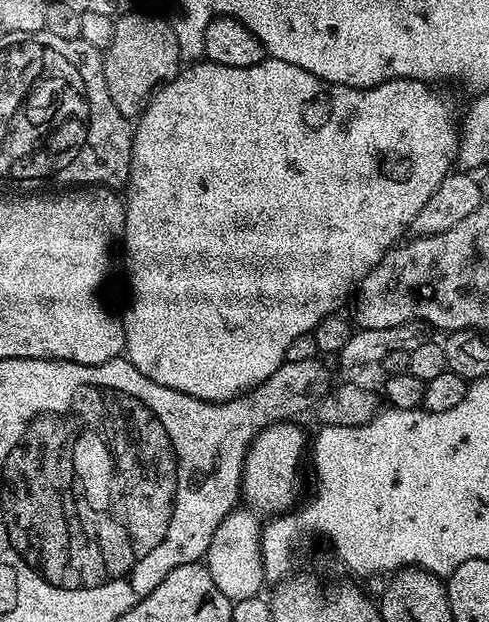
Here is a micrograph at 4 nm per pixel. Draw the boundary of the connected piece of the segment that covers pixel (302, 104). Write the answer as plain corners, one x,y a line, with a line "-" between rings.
266,57
266,59
265,59
265,61
264,61
264,62
260,62
260,63
259,63
259,64
251,64
251,68
227,68
227,64
215,64
215,63
214,63
214,62
210,62
210,61
208,61
208,60
198,60
198,61
196,61
196,62
194,62
194,63
192,63
192,65
190,65
190,66
189,66
189,67
188,67
188,68
185,68
185,69
182,69
182,71
181,71
181,73
180,73
180,74
178,74
178,75
177,75
177,77
176,77
176,78
172,78
172,80
171,80
171,81
169,81
169,82
167,82
167,83
165,83
165,85
164,85
164,86
162,86
162,87
161,87
161,89
160,89
160,90
158,90
158,91
157,91
157,93
156,93
156,94
154,94
154,95
153,95
153,97
152,97
152,98
150,98
150,99
149,99
149,101
148,101
148,103
147,103
147,105
146,105
146,107
145,107
145,111
143,111
143,112
142,112
142,113
141,113
141,114
140,114
140,115
139,115
139,117
138,117
138,118
137,118
137,119
136,119
136,122
135,122
135,129
134,129
134,131
133,131
133,159
132,159
132,160
131,160
131,172
130,172
130,173
129,173
129,180
128,180
128,183
127,183
127,191
128,191
128,190
129,190
129,195
127,195
127,196
126,196
126,195
124,195
124,198
123,198
123,201
124,201
124,203
125,203
125,233
124,233
124,235
123,235
123,246
124,246
124,242
125,242
125,274
126,274
126,276
127,276
127,277
129,277
129,307
127,307
127,308
126,308
126,310
125,310
125,314
124,314
124,313
123,313
123,325
124,325
124,328
125,328
125,349
124,349
124,351
123,351
123,354
124,354
124,357
126,357
126,358
128,358
128,360
129,360
129,363
130,363
130,364
132,364
132,366
134,366
134,367
135,367
135,368
139,368
139,372
143,372
143,376
147,376
147,380
155,380
155,384
163,384
163,388
175,388
175,389
176,389
176,390
178,390
178,391
179,391
179,392
183,392
183,393
184,393
184,394
190,394
190,395
191,395
191,396
195,396
195,397
196,397
196,398
198,398
198,399
199,399
199,400
207,400
207,401
208,401
208,402
229,402
229,401
230,401
230,400
231,400
231,399
233,399
233,398
237,398
237,397
239,397
239,395
241,395
241,394
243,394
243,393
246,393
246,392
248,392
248,391
250,391
250,390
253,390
253,389
254,389
254,388
256,388
256,387
257,387
257,386
258,386
258,385
259,385
259,384
263,384
263,380
267,380
267,376
271,376
271,372
275,372
275,368
279,368
279,367
280,367
280,366
281,366
281,363
282,363
282,362
284,362
284,361
285,361
285,353
286,353
286,352
287,352
287,348
288,348
288,346
289,346
289,345
291,345
291,340
295,340
295,336
303,336
303,335
304,335
304,334
312,334
312,332
313,332
313,329
315,329
315,328
316,328
316,326
317,326
317,325
318,325
318,324
319,324
319,320
320,320
320,319
321,319
321,318
326,318
326,317
327,317
327,315
329,315
329,314
335,314
335,313
338,313
338,311
340,311
340,310
341,310
341,309
342,309
342,307
341,307
341,305
343,305
343,304
344,304
344,302
345,302
345,301
347,301
347,300
348,300
348,298
349,298
349,301
350,301
350,298
351,298
351,295
352,295
352,294
353,294
353,293
354,293
354,290
355,290
355,287
356,287
356,286
357,286
357,285
358,285
358,284
359,284
359,283
361,283
361,281
363,281
363,280
364,280
364,279
365,279
365,278
366,278
366,276
368,276
368,274
369,274
369,273
371,273
371,272
372,272
372,271
373,271
373,270
374,270
374,268
375,268
375,267
377,267
377,265
378,265
378,264
379,264
379,260
383,260
383,259
384,259
384,258
385,258
385,254
386,254
386,253
387,253
387,251
389,251
389,250
391,250
391,249
393,249
393,247
394,247
394,246
396,246
396,245
398,245
398,243
400,243
400,242
401,242
401,241
402,241
402,239
404,239
404,238
405,238
405,237
406,237
406,234
407,234
407,231
408,231
408,230
409,230
409,229
410,229
410,227
412,227
412,225
413,225
413,221
414,221
414,220
415,220
415,216
419,216
419,211
421,211
421,210
422,210
422,209
423,209
423,204
427,204
427,200
431,200
431,196
432,196
432,195
433,195
433,194
434,194
434,193
435,193
435,191
436,191
436,190
437,190
437,189
438,189
438,188
439,188
439,184
443,184
443,180
444,180
444,179
445,179
445,178
446,178
446,176
448,176
448,174
449,174
449,173
450,173
450,172
451,172
451,171
452,171
452,170
453,170
453,169
454,169
454,166
455,166
455,163
456,163
456,161
457,161
457,140
458,140
458,137
459,137
459,134
458,134
458,131
457,131
457,130
456,130
456,129
455,129
455,122
454,122
454,126
453,126
453,114
452,114
452,112
451,112
451,111
449,111
449,106
448,106
448,104
447,104
447,103
445,103
445,102
444,102
444,100
443,100
443,99
441,99
441,94
440,94
440,92
439,92
439,91
437,91
437,90
433,90
433,89
437,89
437,88
434,88
434,87
433,87
433,86
432,86
432,85
430,85
430,83
427,83
427,82
421,82
421,81
419,81
419,79
418,79
418,78
393,78
393,79
392,79
392,80
391,80
391,81
390,81
390,82
381,82
381,83
380,83
380,84
378,84
378,86
344,86
344,85
343,85
343,84
335,84
335,83
334,83
334,82
328,82
328,81
327,81
327,80
323,80
323,79
322,79
322,78
320,78
320,77
319,77
319,76
315,76
315,75
314,75
314,74
312,74
312,73
311,73
311,72
307,72
307,71
306,71
306,70
304,70
304,69
303,69
303,68
299,68
299,67
298,67
298,66
296,66
296,65
295,65
295,64
287,64
287,63
286,63
286,62
284,62
284,61
283,61
283,60
275,60
275,59
274,59
274,58
270,58
270,57

